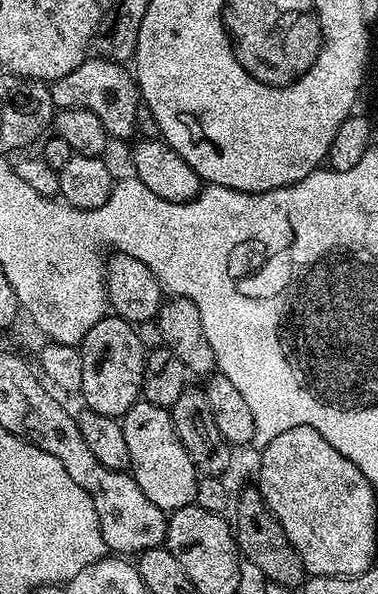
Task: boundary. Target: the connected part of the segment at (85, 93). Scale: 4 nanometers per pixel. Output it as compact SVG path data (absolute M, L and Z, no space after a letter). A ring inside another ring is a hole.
M89 56L82 64L78 64L78 68L74 68L74 72L51 83L50 89L53 107L62 110L82 108L86 112L94 112L94 116L102 120L102 128L106 128L109 139L128 138L137 133L135 117L142 99L133 71L127 65Z

